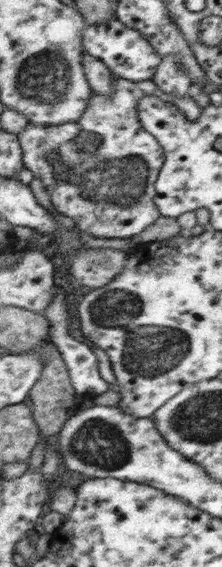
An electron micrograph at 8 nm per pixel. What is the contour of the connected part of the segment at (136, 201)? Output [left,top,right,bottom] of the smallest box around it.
[18,75,203,239]

